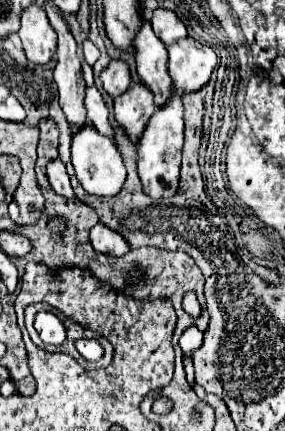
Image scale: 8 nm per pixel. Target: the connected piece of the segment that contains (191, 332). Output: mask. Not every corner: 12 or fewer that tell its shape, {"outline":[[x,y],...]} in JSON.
{"outline":[[199,328],[183,332],[179,346],[183,356],[191,358],[203,344]]}

